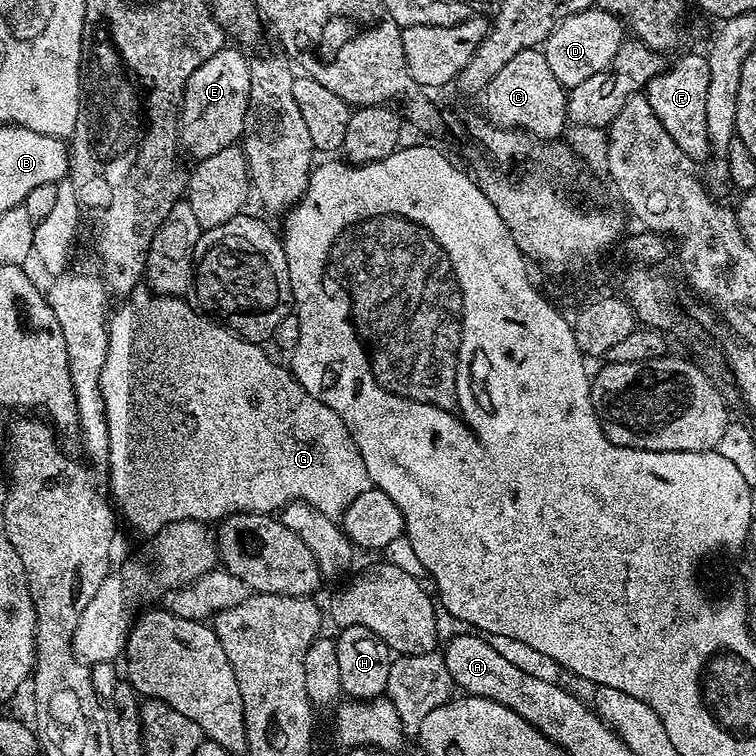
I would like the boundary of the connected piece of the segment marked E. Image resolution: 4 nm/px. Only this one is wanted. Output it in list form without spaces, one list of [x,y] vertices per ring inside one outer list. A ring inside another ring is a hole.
[[[225,46],[220,48],[218,54],[207,59],[187,80],[181,100],[177,121],[177,141],[179,147],[194,157],[195,161],[205,160],[218,150],[235,145],[242,137],[244,116],[248,106],[248,93],[250,91],[250,60],[244,56],[239,47]]]

